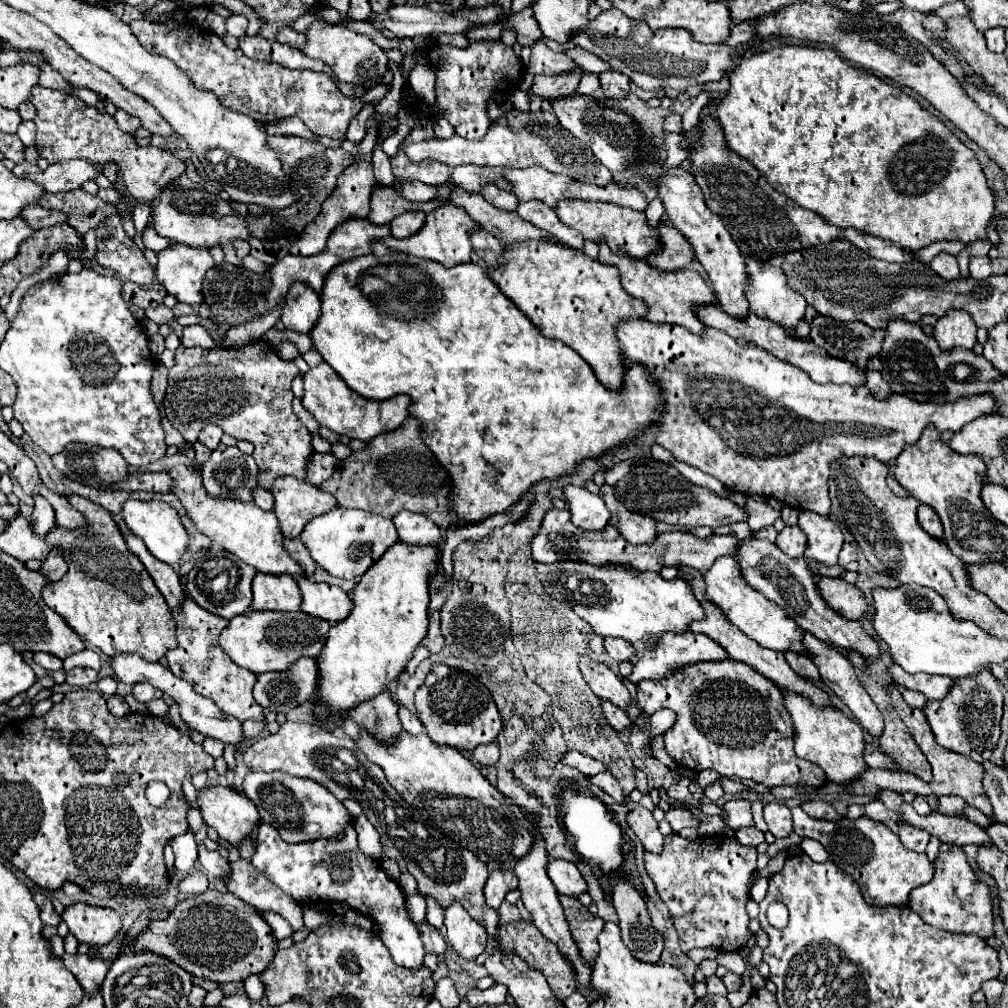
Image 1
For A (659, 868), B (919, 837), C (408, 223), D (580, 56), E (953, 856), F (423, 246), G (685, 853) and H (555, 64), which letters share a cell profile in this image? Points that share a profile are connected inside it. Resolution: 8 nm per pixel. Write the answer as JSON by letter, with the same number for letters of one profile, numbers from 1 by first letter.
{"A":1,"B":2,"C":3,"D":4,"E":5,"F":6,"G":1,"H":7}

